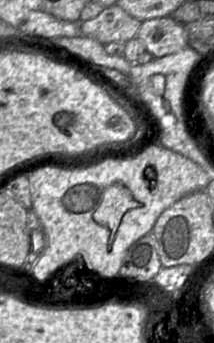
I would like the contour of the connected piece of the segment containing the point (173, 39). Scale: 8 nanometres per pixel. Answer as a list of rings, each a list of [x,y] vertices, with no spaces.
[[[172,16],[142,21],[136,37],[155,58],[179,52],[188,46],[187,31]]]

